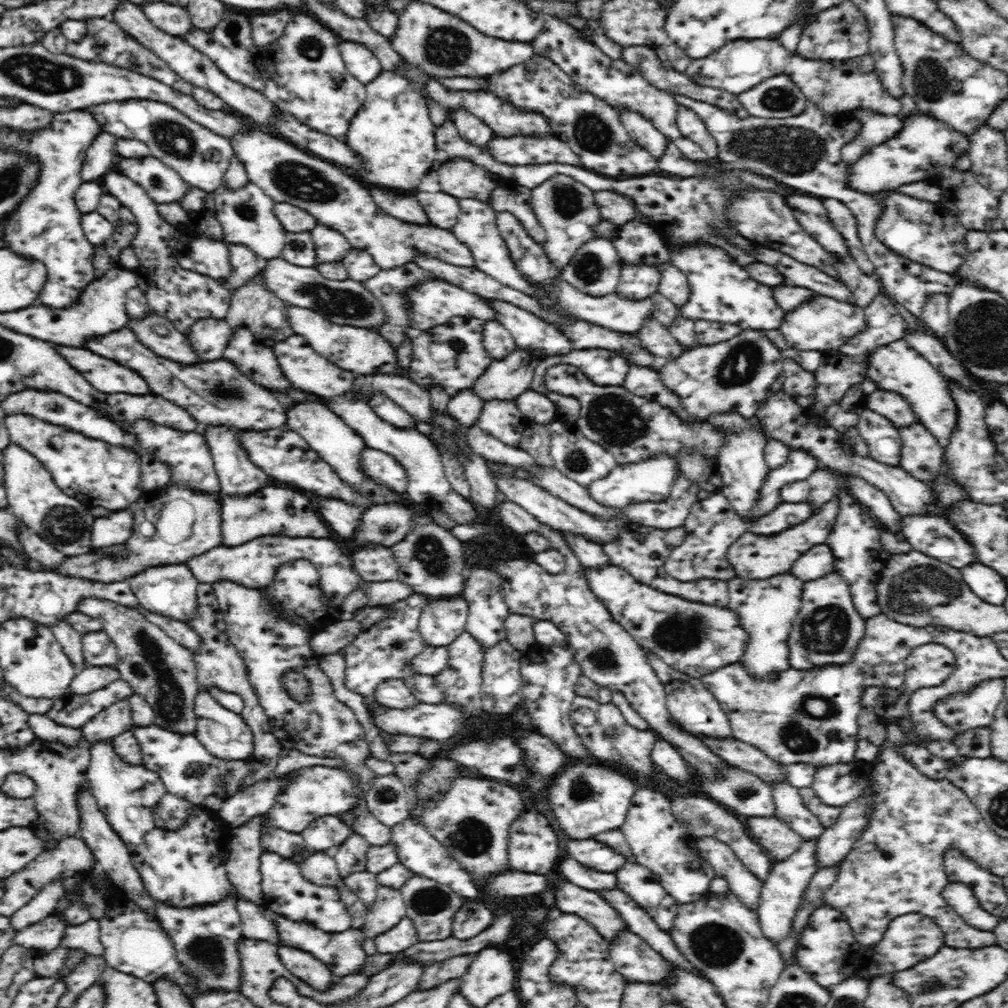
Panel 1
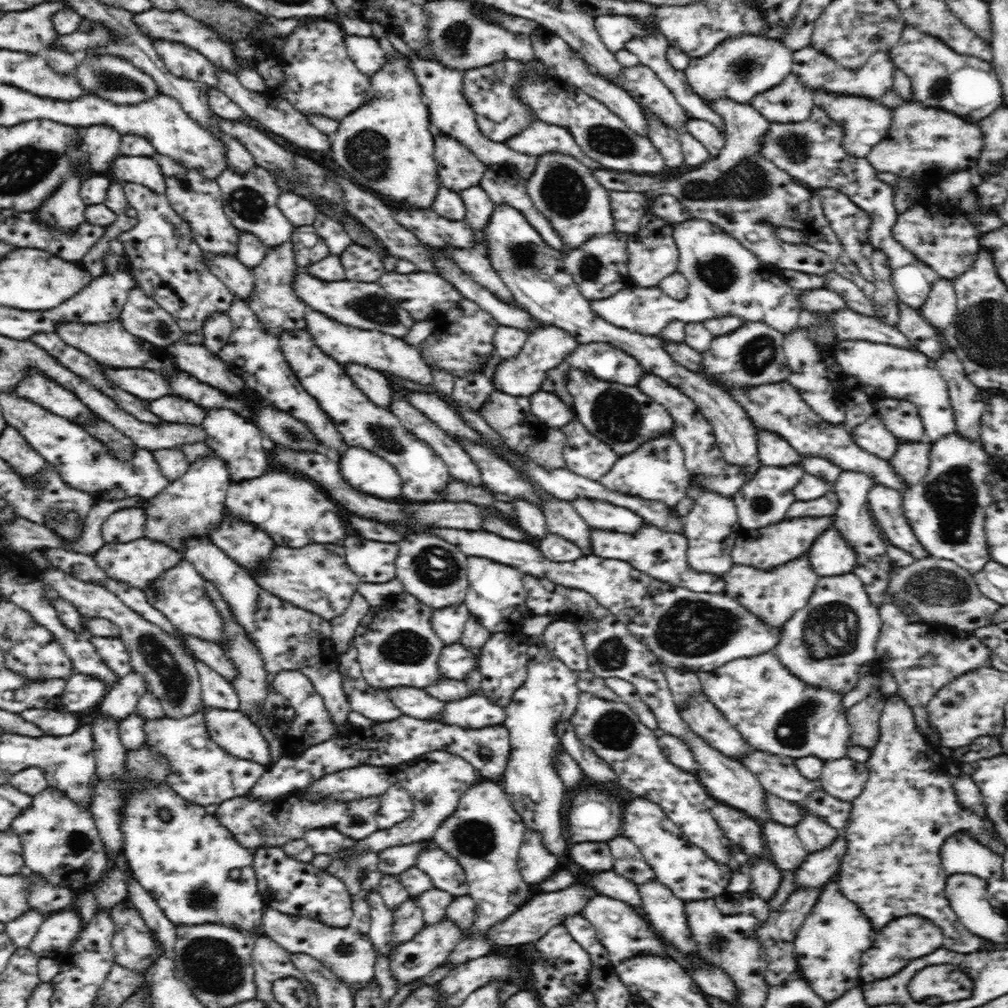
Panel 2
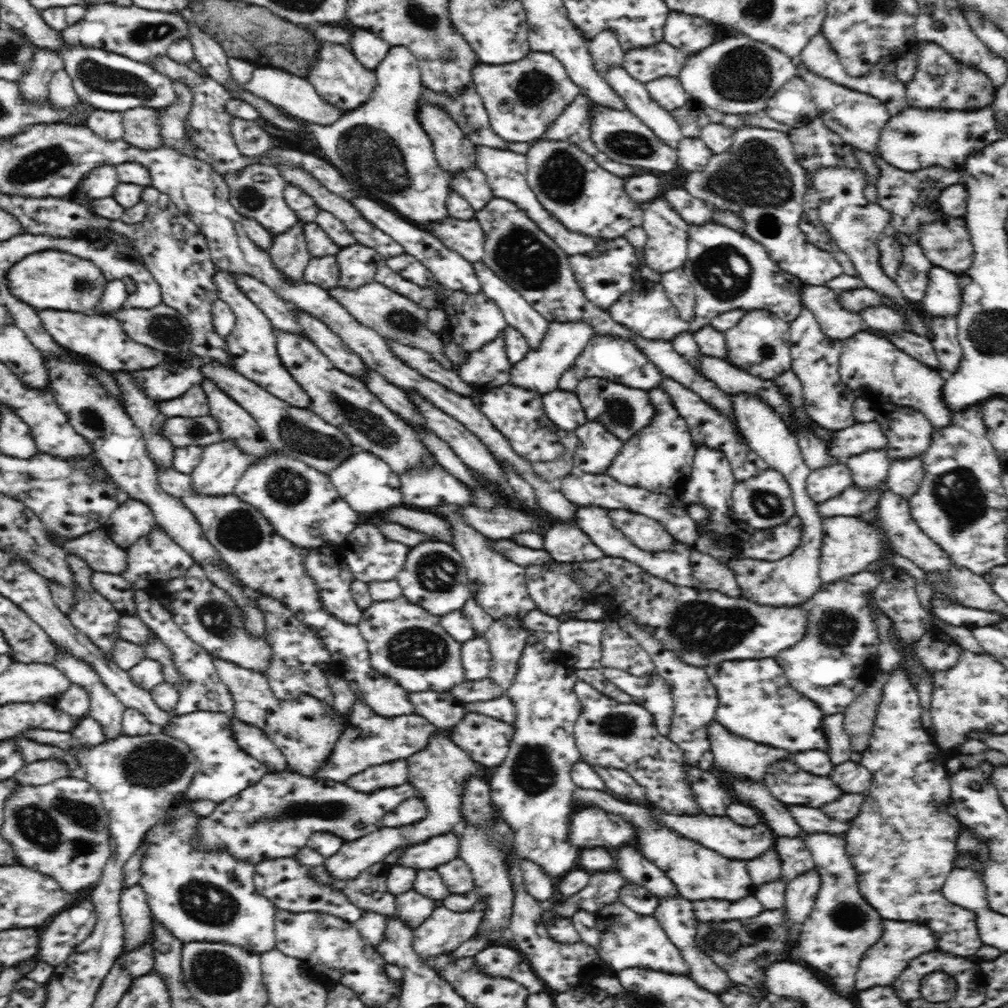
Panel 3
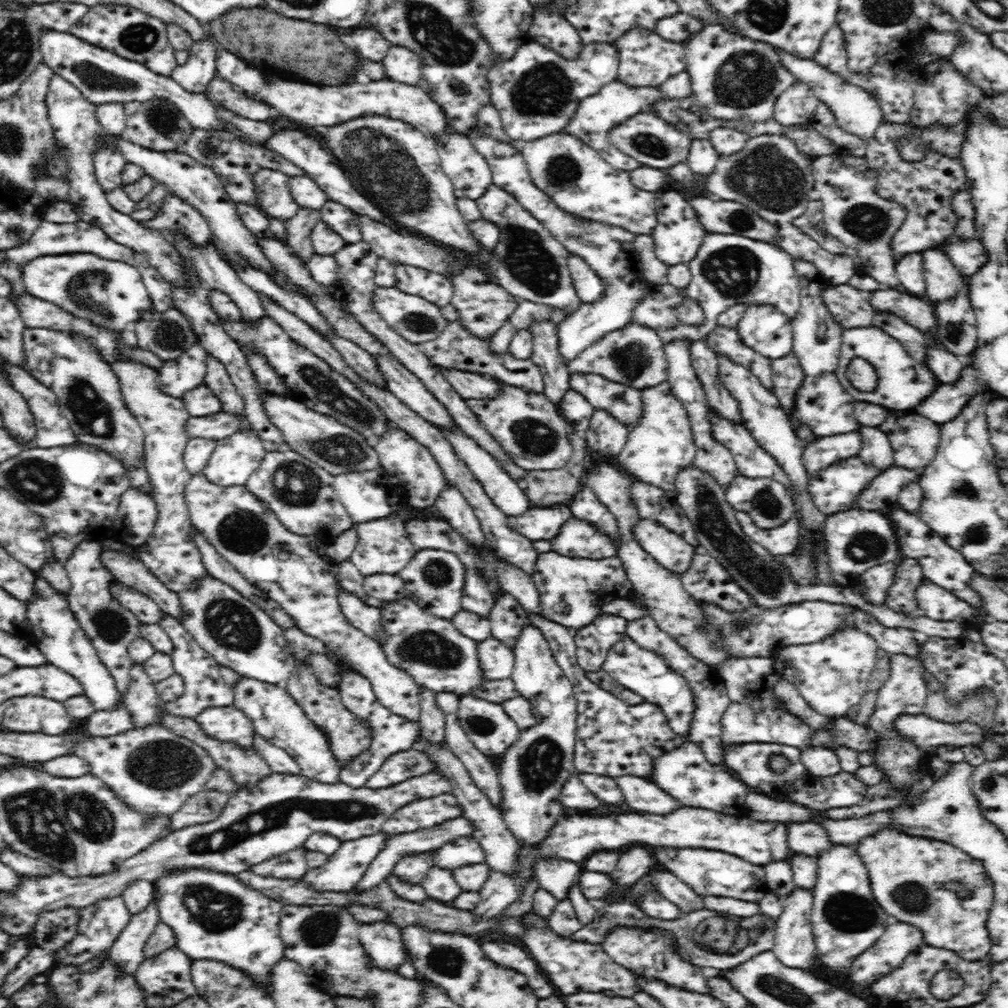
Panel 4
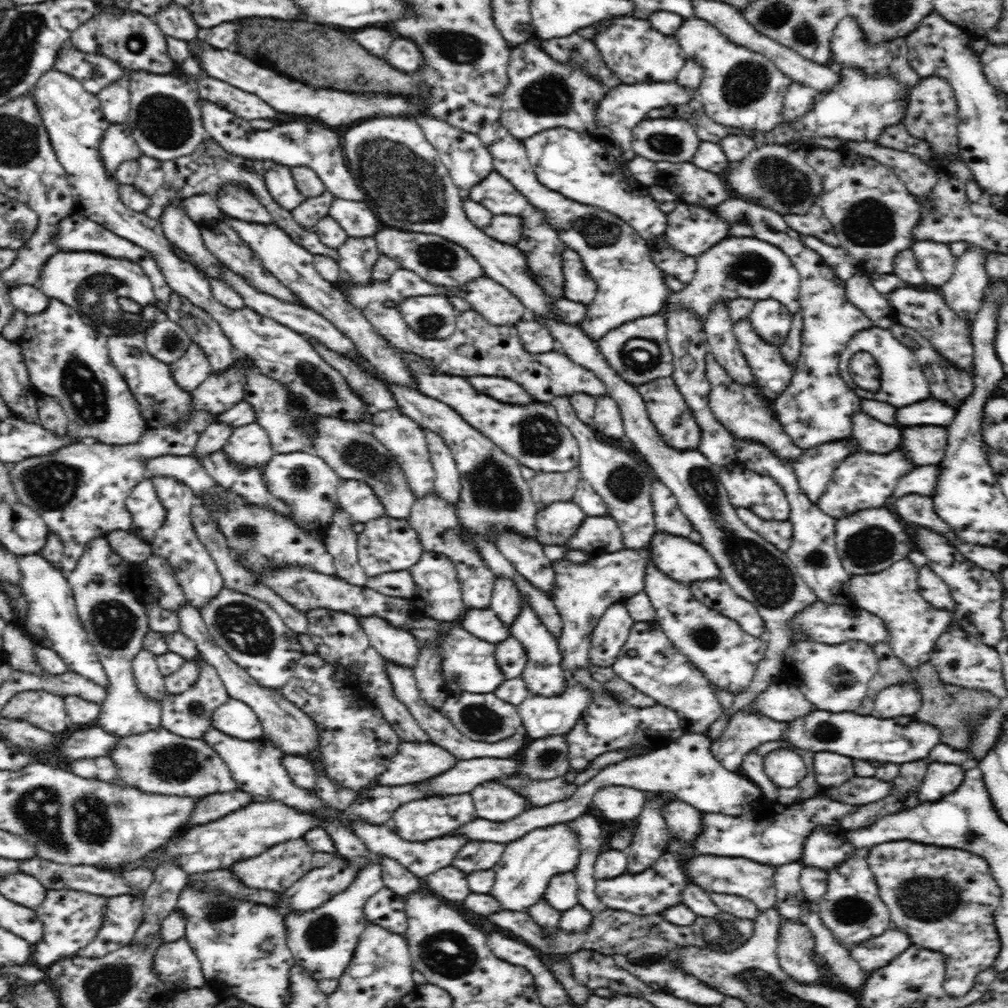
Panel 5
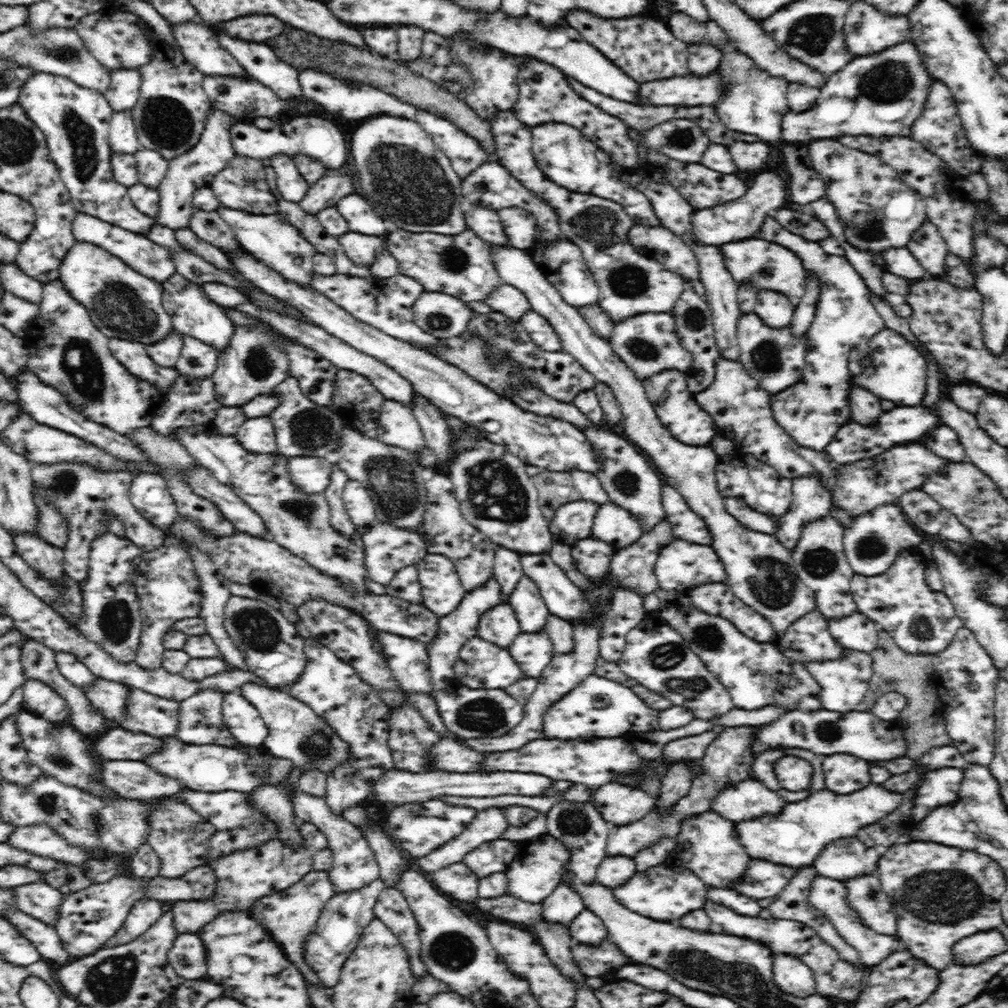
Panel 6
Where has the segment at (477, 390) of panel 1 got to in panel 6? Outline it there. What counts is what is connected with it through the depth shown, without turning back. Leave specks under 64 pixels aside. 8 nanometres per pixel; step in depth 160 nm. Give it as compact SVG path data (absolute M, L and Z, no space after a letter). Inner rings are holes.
M511 110L500 111L490 120L496 149L496 162L504 165L520 184L549 204L557 214L564 238L577 244L589 271L600 287L597 304L613 322L646 312L671 312L686 288L686 280L668 270L657 260L636 251L628 241L634 222L625 208L617 202L592 194L570 192L546 178L537 167L532 153L532 127L522 124Z

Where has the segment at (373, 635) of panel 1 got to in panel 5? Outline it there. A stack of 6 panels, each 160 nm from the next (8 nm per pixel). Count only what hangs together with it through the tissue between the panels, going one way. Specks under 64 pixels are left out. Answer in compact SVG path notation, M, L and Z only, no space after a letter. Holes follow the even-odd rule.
M422 616L412 619L407 632L416 639L420 649L431 643L439 644L441 671L449 692L494 692L505 681L495 657L495 645L468 633L460 625Z

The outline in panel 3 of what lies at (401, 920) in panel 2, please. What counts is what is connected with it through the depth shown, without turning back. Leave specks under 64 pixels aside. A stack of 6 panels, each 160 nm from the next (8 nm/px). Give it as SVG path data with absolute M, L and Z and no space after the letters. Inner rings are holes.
M413 888L395 898L396 911L408 928L420 926L436 908L436 902Z

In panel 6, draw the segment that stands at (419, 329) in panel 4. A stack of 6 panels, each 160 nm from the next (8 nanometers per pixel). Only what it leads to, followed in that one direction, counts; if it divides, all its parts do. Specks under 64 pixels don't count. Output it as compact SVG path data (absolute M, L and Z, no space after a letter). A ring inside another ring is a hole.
M424 290L413 304L415 323L439 339L464 334L475 314L463 300L443 292Z

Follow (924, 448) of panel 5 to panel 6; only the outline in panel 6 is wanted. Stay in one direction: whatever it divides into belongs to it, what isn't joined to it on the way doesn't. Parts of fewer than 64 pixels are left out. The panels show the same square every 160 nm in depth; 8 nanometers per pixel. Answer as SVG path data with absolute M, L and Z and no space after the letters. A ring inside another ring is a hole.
M941 425L932 429L926 436L928 438L922 438L922 445L929 448L936 456L952 463L967 460L959 436L955 431L952 432L952 428Z

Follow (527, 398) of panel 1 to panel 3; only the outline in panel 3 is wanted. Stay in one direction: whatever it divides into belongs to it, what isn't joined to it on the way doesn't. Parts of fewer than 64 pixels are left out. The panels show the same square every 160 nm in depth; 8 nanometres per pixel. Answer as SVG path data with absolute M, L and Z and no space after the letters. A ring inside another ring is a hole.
M556 389L544 394L544 407L546 417L552 420L559 429L574 431L576 428L587 424L586 412L576 392Z

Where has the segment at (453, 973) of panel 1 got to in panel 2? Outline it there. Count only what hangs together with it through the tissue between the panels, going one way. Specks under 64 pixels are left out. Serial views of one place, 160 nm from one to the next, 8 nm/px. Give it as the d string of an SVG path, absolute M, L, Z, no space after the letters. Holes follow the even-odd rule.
M497 780L476 782L459 798L456 810L439 824L434 832L434 843L454 858L464 869L469 896L476 901L476 920L448 955L443 964L458 967L468 960L486 956L492 952L485 932L506 919L522 904L529 902L537 893L524 882L518 869L518 854L523 844L526 825L512 807L512 801Z

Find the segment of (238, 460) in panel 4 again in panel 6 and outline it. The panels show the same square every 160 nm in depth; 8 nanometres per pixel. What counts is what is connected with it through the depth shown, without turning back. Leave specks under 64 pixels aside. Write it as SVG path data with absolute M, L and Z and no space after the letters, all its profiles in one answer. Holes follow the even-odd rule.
M270 416L247 419L235 436L248 452L277 452L276 431Z

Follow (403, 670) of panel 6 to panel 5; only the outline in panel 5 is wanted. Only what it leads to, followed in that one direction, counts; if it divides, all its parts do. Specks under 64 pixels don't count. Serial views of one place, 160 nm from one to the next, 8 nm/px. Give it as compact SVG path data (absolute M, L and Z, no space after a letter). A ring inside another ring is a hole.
M376 615L357 617L357 619L366 637L370 639L371 645L385 661L408 667L408 669L413 668L420 648L412 635Z

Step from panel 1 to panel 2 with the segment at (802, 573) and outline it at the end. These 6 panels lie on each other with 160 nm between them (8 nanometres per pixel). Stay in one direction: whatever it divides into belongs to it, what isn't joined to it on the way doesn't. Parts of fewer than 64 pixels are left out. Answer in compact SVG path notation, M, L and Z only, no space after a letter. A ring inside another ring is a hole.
M833 524L816 538L807 555L820 577L850 573L857 563L853 548L841 538Z

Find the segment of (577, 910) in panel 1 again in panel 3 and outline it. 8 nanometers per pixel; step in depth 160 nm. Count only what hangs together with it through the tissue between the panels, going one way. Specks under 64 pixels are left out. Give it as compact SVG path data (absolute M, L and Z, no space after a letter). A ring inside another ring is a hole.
M616 902L598 910L596 919L602 926L598 948L599 957L614 972L642 966L648 970L662 970L670 976L676 974L690 977L688 964L681 955L680 949L672 944L666 931L653 916L637 914L623 903Z

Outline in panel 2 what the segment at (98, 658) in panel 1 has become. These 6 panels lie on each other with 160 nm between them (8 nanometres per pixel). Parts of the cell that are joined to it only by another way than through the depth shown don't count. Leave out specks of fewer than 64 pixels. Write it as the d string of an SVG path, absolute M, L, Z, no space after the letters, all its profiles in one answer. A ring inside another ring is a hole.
M90 636L90 643L104 659L106 666L119 678L132 671L129 652L120 638Z

